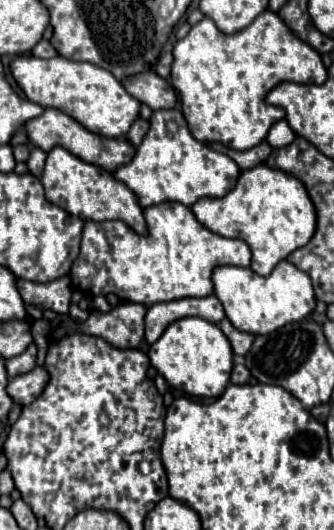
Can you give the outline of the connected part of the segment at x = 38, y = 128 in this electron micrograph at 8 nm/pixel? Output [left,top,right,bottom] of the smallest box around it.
[25,109,135,173]

